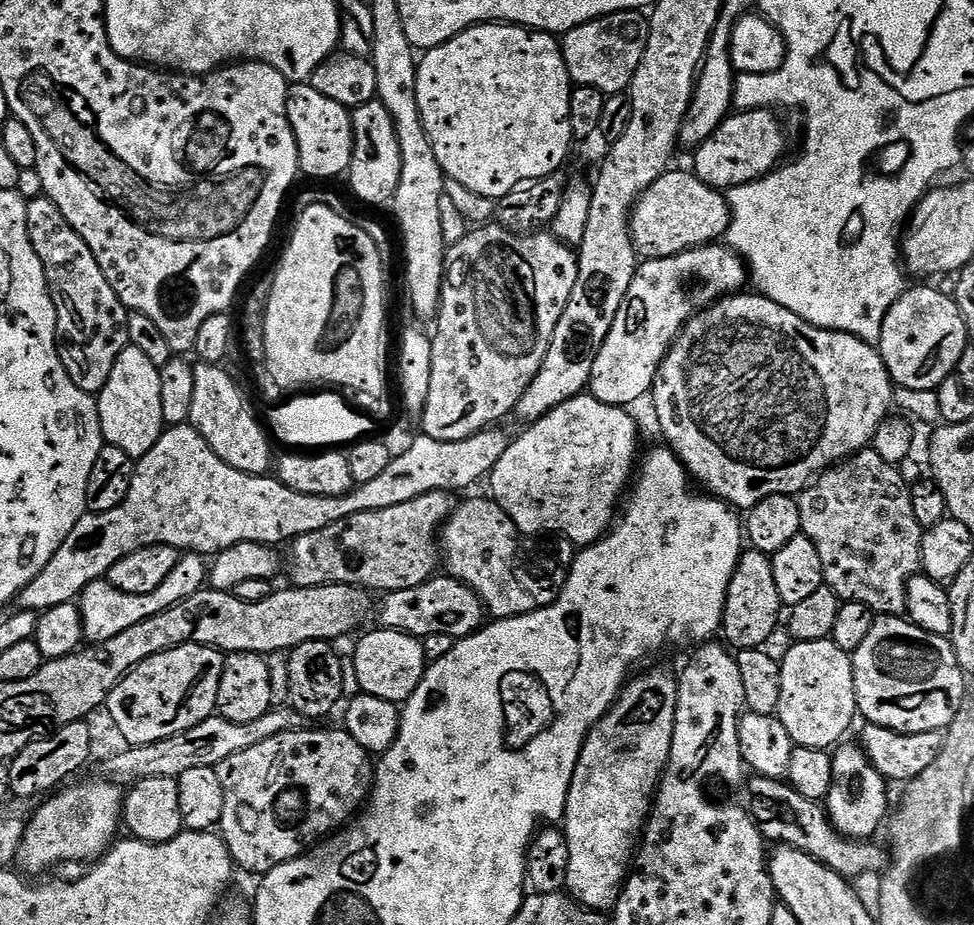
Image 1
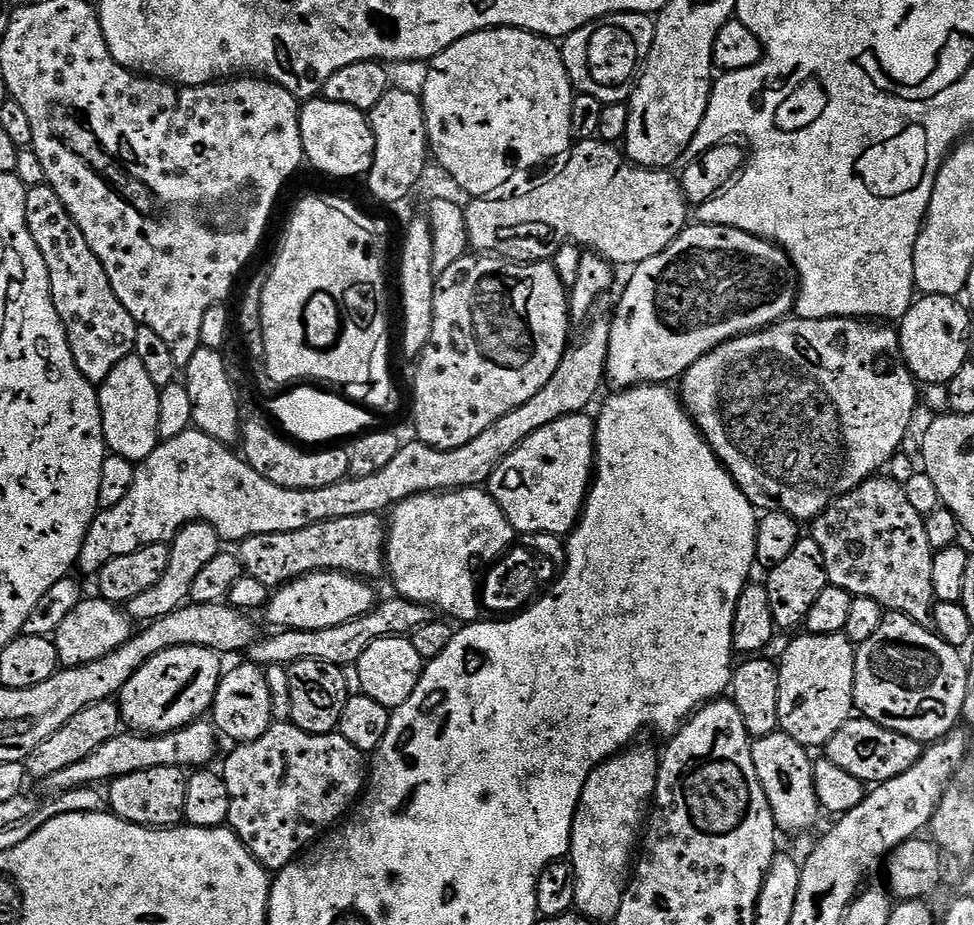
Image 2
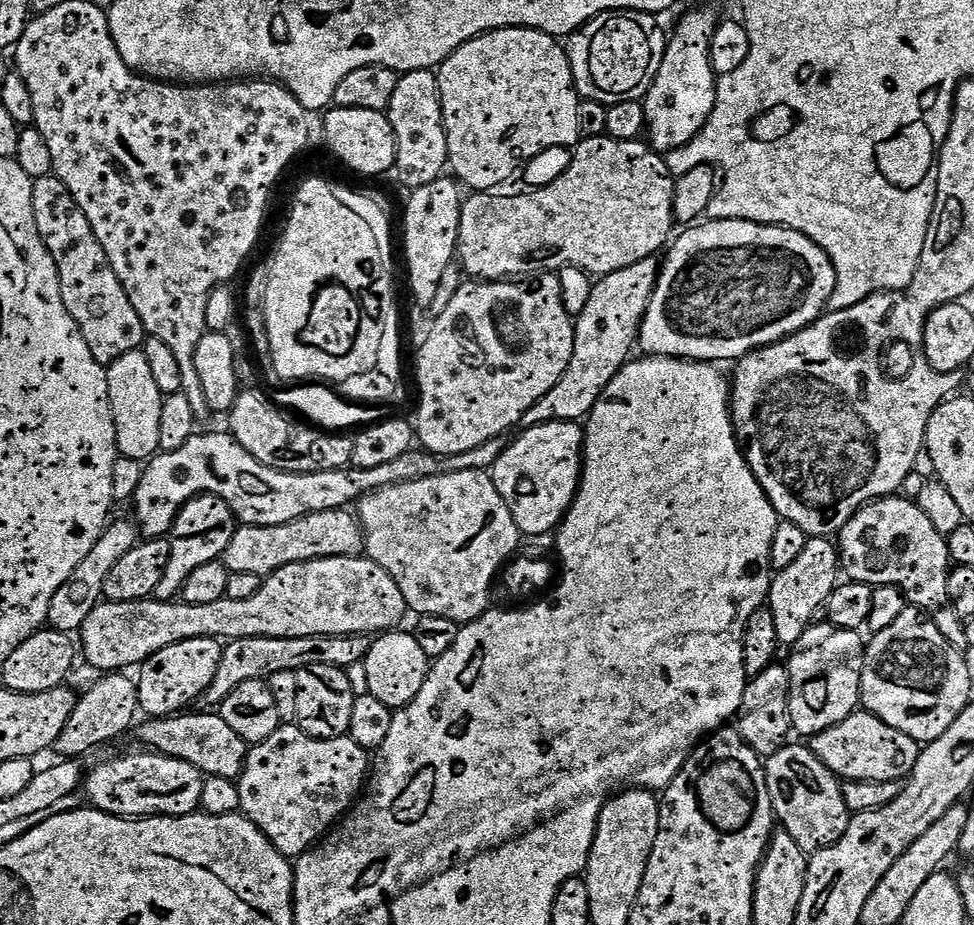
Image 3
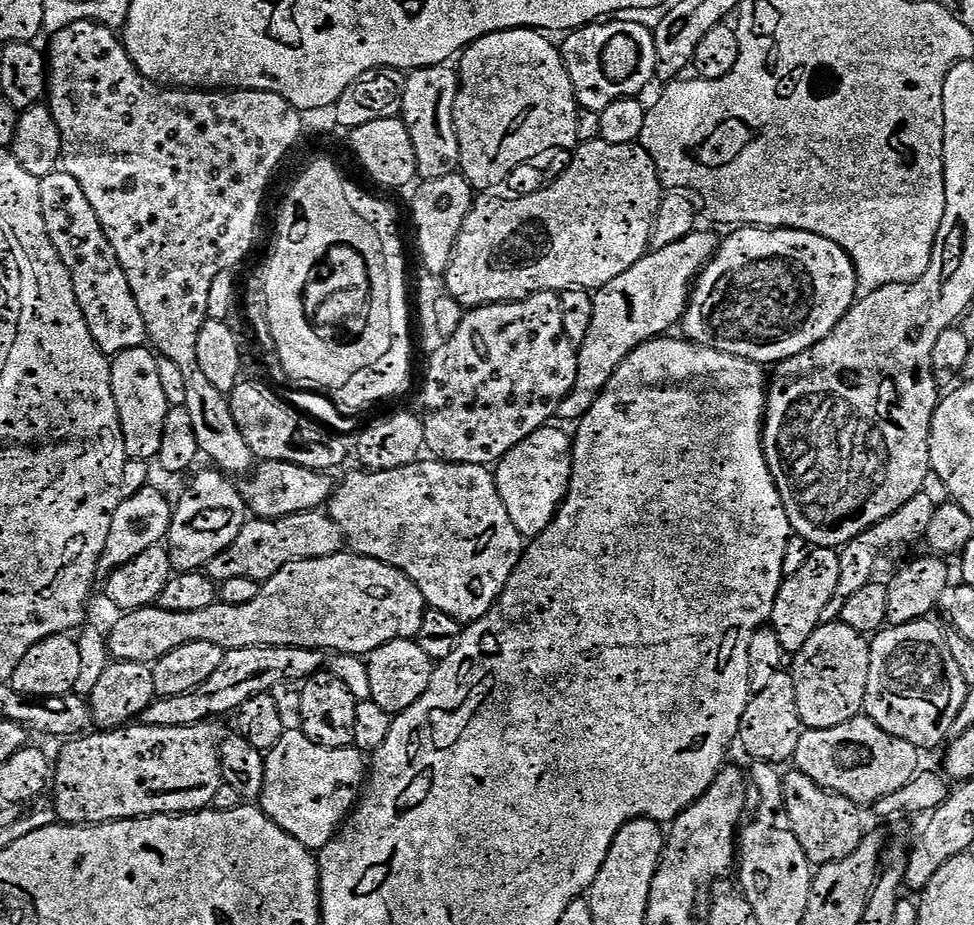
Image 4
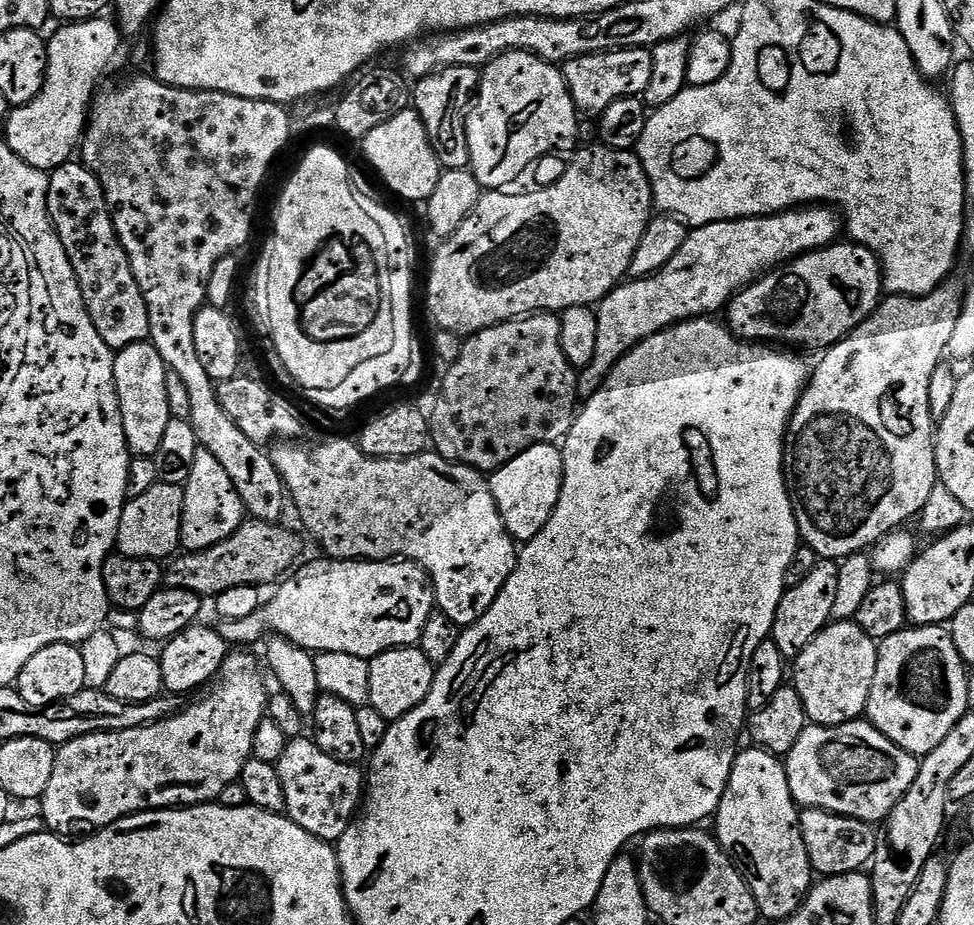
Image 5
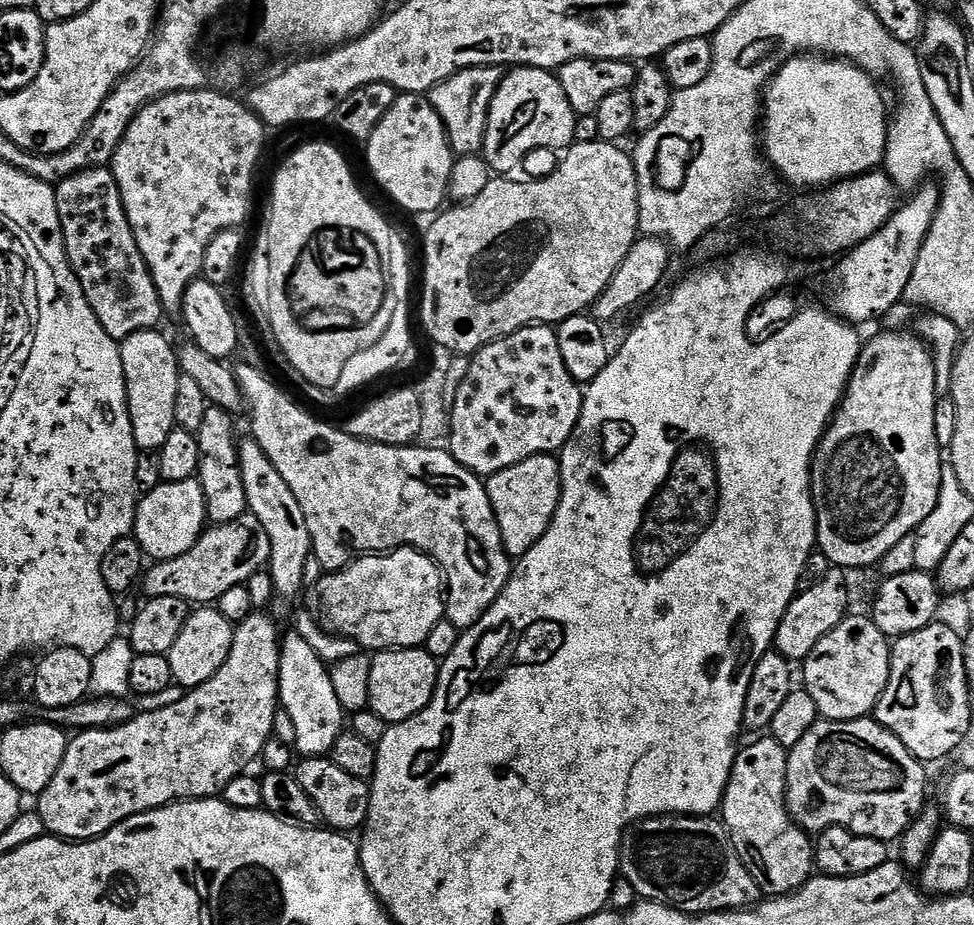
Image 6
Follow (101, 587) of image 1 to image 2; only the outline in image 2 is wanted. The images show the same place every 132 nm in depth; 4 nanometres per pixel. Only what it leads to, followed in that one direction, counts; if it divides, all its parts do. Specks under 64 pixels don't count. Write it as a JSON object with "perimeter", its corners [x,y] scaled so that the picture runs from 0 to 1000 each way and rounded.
{"perimeter":[[[202,564],[192,566],[181,578],[181,583],[176,585],[175,591],[177,594],[175,612],[170,616],[170,621],[166,621],[162,634],[154,634],[154,638],[142,642],[142,646],[138,646],[130,653],[129,661],[137,671],[155,672],[194,652],[193,643],[195,634],[199,634],[199,624],[209,615],[211,608],[216,608],[216,603],[220,603],[228,596],[228,585],[220,573],[220,569]]]}

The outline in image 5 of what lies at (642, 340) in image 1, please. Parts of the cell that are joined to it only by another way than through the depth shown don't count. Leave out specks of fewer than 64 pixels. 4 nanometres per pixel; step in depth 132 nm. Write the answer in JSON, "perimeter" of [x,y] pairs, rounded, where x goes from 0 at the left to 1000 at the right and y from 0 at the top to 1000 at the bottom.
{"perimeter":[[[859,262],[838,272],[829,272],[825,277],[794,290],[792,294],[785,294],[779,303],[760,312],[745,330],[745,350],[752,362],[765,370],[787,370],[793,374],[826,372],[830,376],[842,376],[841,378],[849,378],[872,363],[903,331],[906,291],[899,274],[885,264],[867,263]]]}

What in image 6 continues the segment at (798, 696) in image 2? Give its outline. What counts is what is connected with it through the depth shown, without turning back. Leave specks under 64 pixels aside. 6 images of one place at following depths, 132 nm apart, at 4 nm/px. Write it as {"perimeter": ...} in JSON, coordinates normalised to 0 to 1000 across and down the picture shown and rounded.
{"perimeter":[[[872,664],[823,715],[824,743],[832,755],[836,755],[845,777],[885,778],[898,766],[903,751],[910,746],[915,719],[913,689],[908,688],[890,665]]]}

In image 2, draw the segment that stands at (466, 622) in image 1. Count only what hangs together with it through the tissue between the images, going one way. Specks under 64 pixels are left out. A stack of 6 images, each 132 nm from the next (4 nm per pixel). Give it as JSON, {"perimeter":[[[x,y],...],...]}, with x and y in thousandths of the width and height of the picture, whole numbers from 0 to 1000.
{"perimeter":[[[403,643],[403,649],[391,648],[385,657],[376,664],[363,668],[359,672],[351,672],[351,677],[339,677],[335,681],[295,681],[280,682],[280,688],[264,691],[258,701],[254,702],[253,709],[260,718],[274,720],[277,718],[298,719],[307,714],[330,714],[343,716],[350,720],[363,720],[376,707],[376,698],[384,698],[397,688],[418,689],[446,670],[445,658],[438,653],[430,653],[424,649],[416,649],[414,644]]]}

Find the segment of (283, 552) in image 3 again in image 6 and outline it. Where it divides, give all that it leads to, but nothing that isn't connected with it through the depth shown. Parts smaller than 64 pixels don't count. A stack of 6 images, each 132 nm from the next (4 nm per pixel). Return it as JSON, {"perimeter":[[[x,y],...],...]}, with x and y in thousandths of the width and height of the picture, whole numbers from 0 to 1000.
{"perimeter":[[[252,556],[240,564],[215,570],[191,599],[167,606],[167,643],[187,646],[197,655],[218,655],[232,642],[232,638],[254,632],[259,624],[270,619],[279,603],[277,582],[265,560]]]}

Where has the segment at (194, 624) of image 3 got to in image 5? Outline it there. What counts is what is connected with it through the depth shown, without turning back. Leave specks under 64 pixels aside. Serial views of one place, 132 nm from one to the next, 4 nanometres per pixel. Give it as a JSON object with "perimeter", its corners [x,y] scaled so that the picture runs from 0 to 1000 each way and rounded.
{"perimeter":[[[332,604],[324,605],[321,610],[309,609],[282,637],[283,645],[280,649],[272,648],[267,657],[257,664],[257,668],[229,671],[224,679],[229,692],[233,692],[238,698],[255,698],[251,696],[263,696],[268,691],[267,696],[272,690],[282,685],[321,707],[350,705],[379,716],[388,707],[398,705],[402,701],[430,697],[434,678],[446,658],[444,629],[430,610],[402,605]]]}

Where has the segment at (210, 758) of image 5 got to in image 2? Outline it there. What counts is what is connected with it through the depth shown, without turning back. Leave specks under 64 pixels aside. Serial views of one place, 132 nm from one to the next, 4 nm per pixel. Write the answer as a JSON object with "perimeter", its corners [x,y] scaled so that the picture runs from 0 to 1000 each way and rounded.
{"perimeter":[[[159,830],[158,832],[146,832],[138,837],[122,839],[114,844],[109,852],[111,872],[120,882],[131,886],[136,891],[148,891],[152,895],[175,895],[184,892],[189,886],[191,876],[191,852],[193,839],[188,830]]]}

